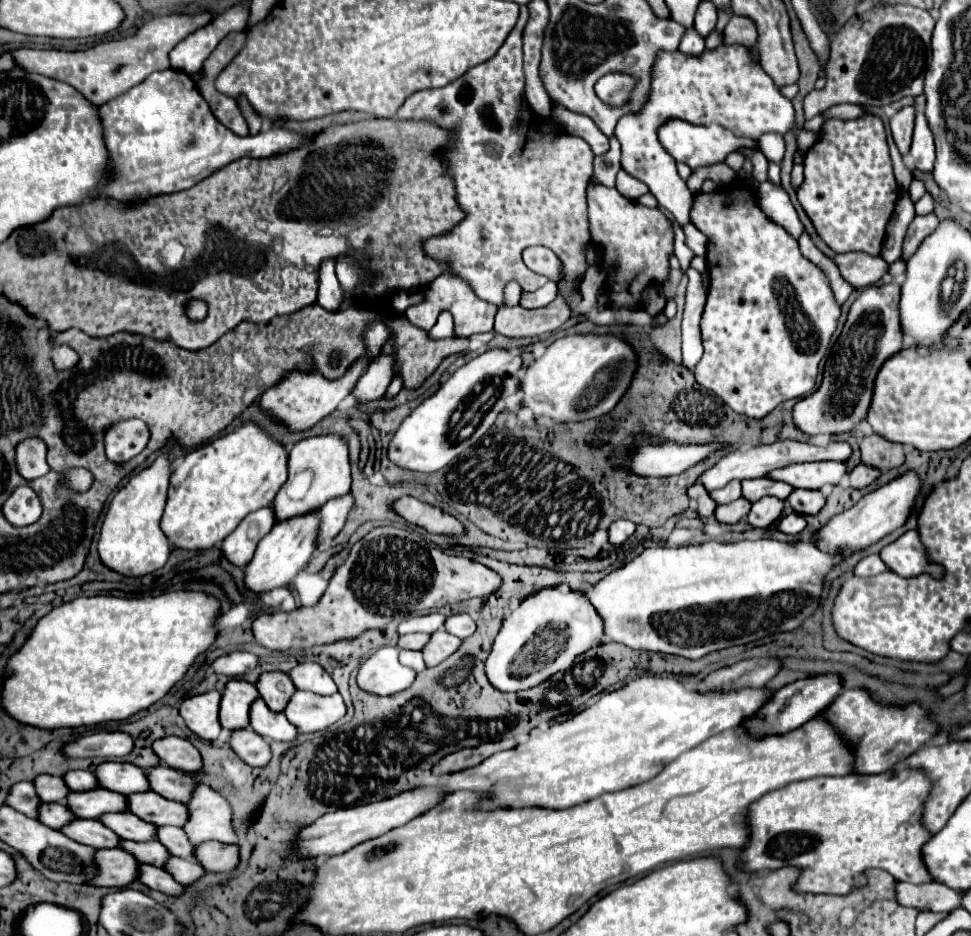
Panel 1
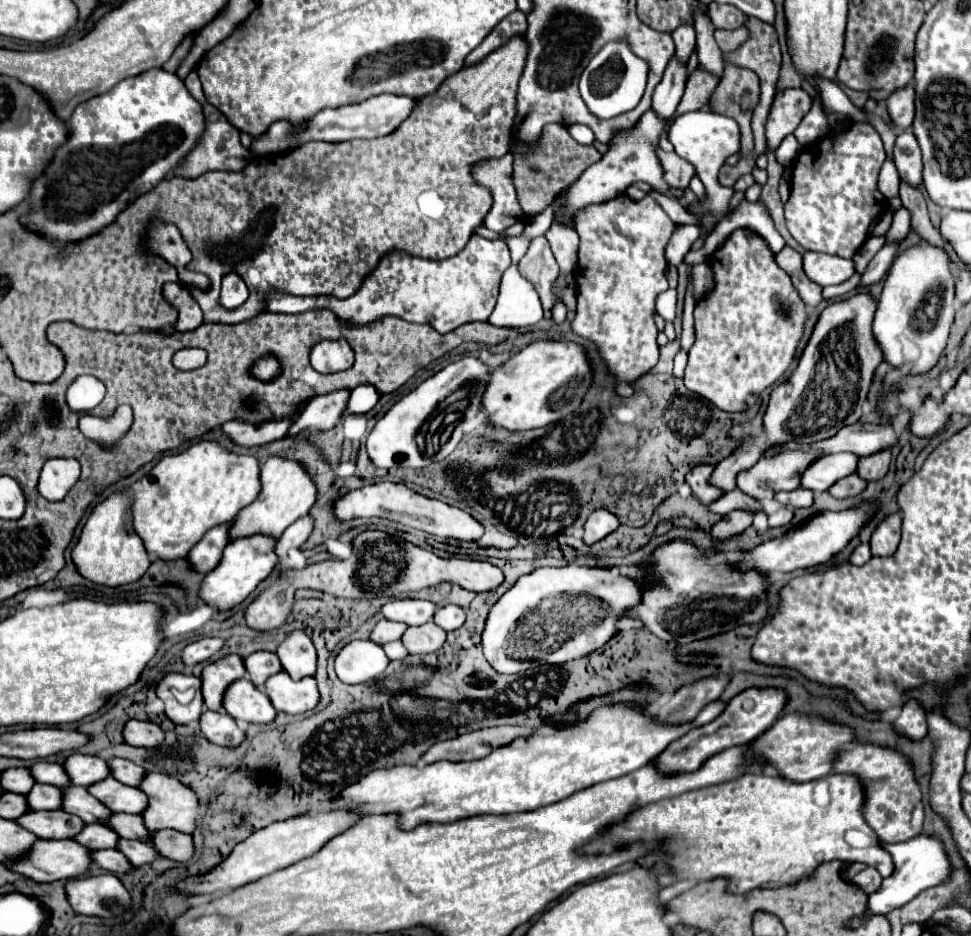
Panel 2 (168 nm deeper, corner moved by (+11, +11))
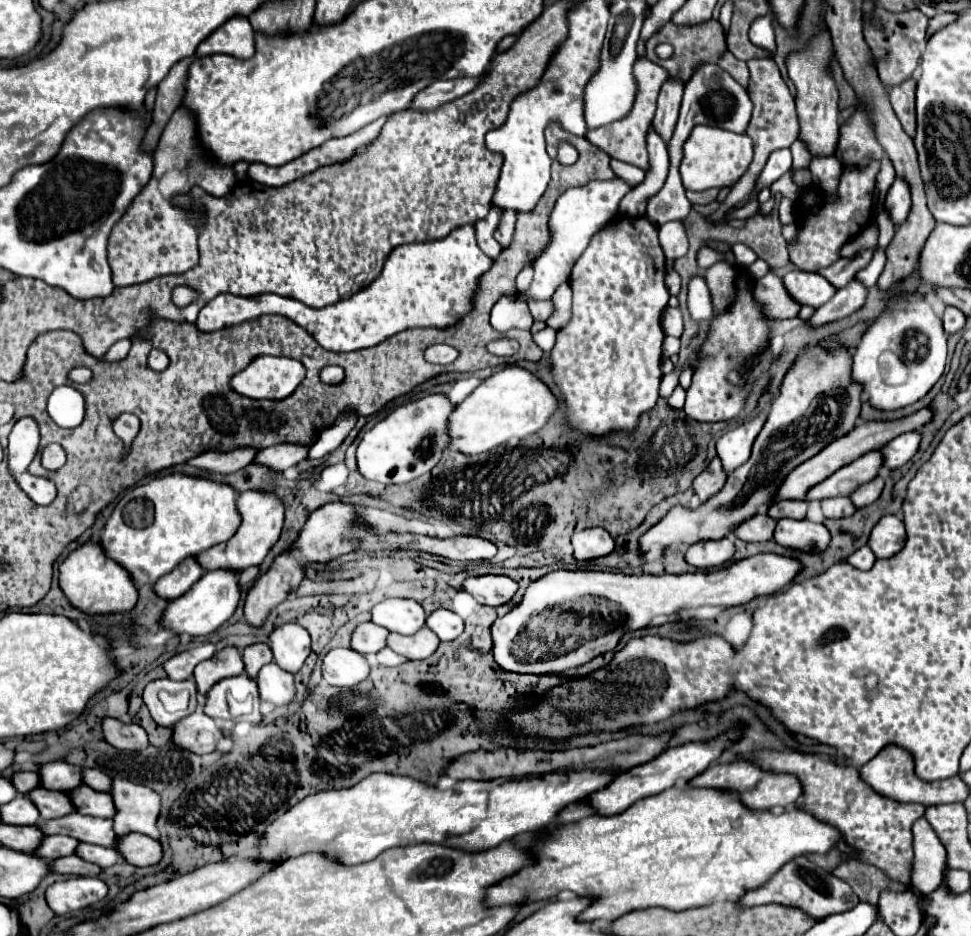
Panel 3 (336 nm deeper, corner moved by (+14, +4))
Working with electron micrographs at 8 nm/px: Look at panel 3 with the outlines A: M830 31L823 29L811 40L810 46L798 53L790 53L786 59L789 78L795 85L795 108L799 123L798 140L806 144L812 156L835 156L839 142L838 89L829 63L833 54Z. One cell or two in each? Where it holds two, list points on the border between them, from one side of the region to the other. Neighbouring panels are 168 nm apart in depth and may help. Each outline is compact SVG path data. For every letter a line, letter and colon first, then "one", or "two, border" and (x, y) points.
A: one

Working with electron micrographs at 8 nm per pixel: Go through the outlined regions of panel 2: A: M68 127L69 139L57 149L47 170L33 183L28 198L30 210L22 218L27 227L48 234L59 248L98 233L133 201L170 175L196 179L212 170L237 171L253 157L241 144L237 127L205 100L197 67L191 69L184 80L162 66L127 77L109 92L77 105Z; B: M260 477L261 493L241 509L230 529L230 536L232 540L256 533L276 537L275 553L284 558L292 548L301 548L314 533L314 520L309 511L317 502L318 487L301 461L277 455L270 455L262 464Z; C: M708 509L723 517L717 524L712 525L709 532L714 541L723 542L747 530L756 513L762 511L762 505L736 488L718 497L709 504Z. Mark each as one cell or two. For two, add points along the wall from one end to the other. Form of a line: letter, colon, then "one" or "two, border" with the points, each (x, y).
A: two, border (184, 80), (183, 84), (186, 89), (202, 105), (205, 127), (200, 140), (172, 174)
B: two, border (308, 514), (297, 518), (277, 540)
C: two, border (755, 514), (752, 511), (738, 508), (722, 516)

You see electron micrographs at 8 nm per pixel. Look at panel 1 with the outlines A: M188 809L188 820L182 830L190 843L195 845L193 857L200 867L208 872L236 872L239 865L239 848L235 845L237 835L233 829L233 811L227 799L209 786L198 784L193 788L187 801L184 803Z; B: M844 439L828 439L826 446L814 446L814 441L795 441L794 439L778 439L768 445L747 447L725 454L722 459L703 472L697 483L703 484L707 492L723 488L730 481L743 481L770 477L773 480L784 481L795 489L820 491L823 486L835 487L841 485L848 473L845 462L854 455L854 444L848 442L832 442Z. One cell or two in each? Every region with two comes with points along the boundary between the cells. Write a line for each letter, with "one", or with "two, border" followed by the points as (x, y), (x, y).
A: two, border (234, 843), (210, 839), (195, 845)
B: two, border (844, 462), (821, 460), (792, 463), (774, 470), (769, 476)

